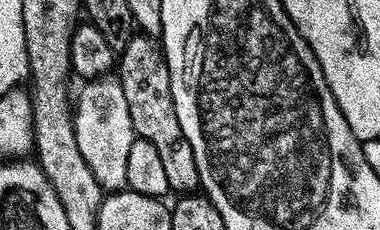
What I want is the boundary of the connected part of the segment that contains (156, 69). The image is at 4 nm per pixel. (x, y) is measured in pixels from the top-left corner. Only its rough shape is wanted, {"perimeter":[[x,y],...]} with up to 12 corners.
{"perimeter":[[136,33],[117,81],[136,136],[157,145],[171,191],[198,192],[167,58]]}

